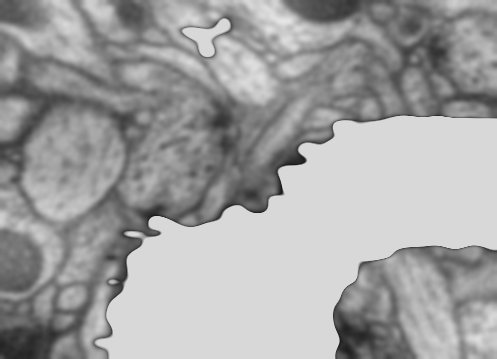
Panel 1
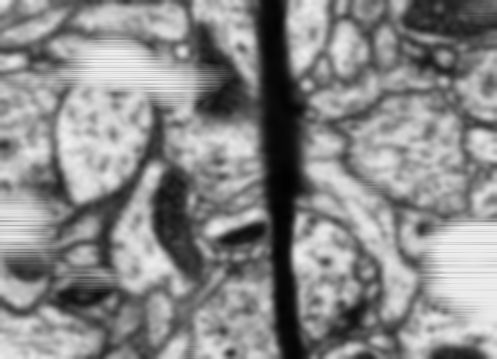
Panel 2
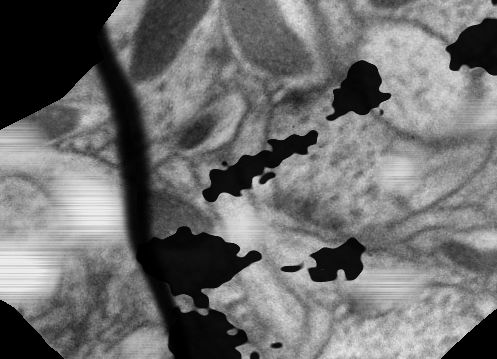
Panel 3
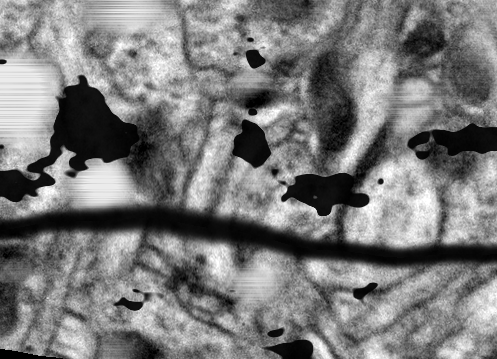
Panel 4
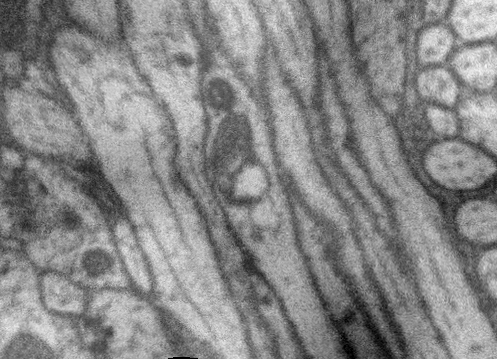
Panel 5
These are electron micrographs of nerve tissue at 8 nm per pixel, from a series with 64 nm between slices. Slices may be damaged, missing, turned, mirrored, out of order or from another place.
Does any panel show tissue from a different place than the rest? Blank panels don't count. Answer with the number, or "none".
5

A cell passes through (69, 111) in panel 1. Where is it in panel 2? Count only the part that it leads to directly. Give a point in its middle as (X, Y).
(108, 119)

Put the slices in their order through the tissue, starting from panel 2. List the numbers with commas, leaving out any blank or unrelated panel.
2, 4, 3, 1

